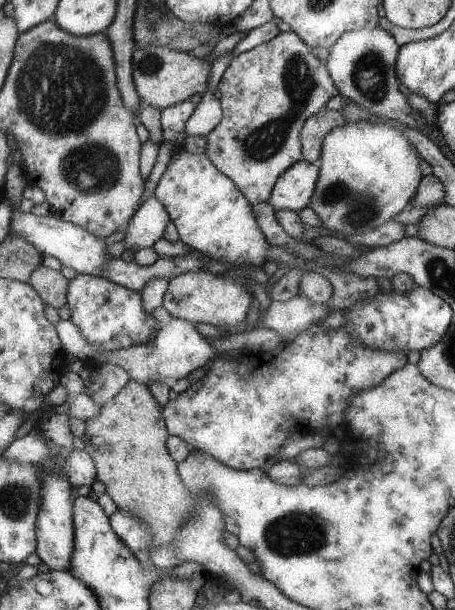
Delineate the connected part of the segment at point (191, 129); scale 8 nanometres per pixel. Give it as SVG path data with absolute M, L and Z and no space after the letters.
M212 86L201 94L193 113L185 120L184 133L187 136L204 136L213 129L222 116L219 99L212 95Z

